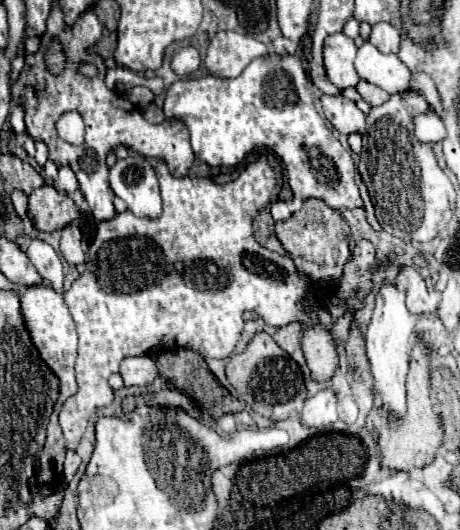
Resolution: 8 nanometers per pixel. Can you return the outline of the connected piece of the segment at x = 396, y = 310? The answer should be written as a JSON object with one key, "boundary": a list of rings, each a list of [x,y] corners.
{"boundary":[[[386,282],[380,286],[376,294],[376,306],[372,314],[372,322],[366,332],[366,354],[374,372],[374,396],[384,404],[386,410],[402,416],[406,412],[406,376],[410,362],[410,348],[414,338],[414,326],[420,320],[418,314],[408,312],[404,290],[396,288],[396,284]]]}

